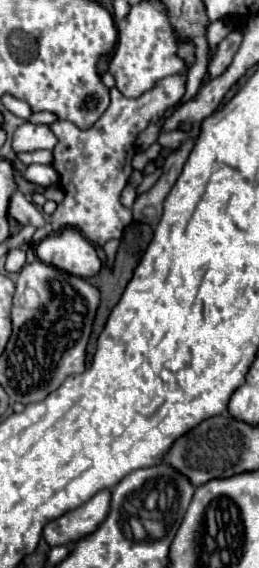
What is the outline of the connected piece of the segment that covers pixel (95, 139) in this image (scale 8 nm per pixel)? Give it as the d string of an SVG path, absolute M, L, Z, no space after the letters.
M188 71L160 79L146 95L138 99L126 99L116 87L110 89L110 107L90 127L80 129L70 121L52 123L52 131L58 139L54 147L52 167L60 175L64 189L64 201L58 205L50 223L54 231L74 227L94 245L104 245L110 239L120 239L124 229L132 223L132 211L120 203L120 193L132 173L132 157L136 155L136 137L150 125L156 123L168 109L176 107L186 93Z

